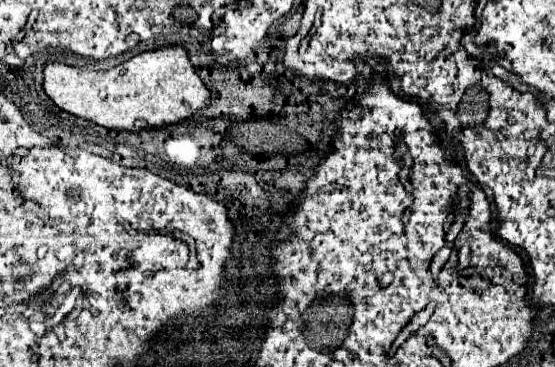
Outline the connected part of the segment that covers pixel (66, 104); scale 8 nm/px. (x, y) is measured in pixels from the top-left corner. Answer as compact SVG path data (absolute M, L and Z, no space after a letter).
M167 46L167 48L157 48L151 52L143 52L115 68L109 70L79 70L73 66L67 66L63 62L47 62L45 70L45 94L65 112L87 118L99 126L111 128L111 130L139 130L143 128L143 122L147 128L157 128L163 124L175 124L185 118L189 118L193 112L205 108L209 104L211 92L207 86L201 82L195 66L191 64L187 50L183 46Z

